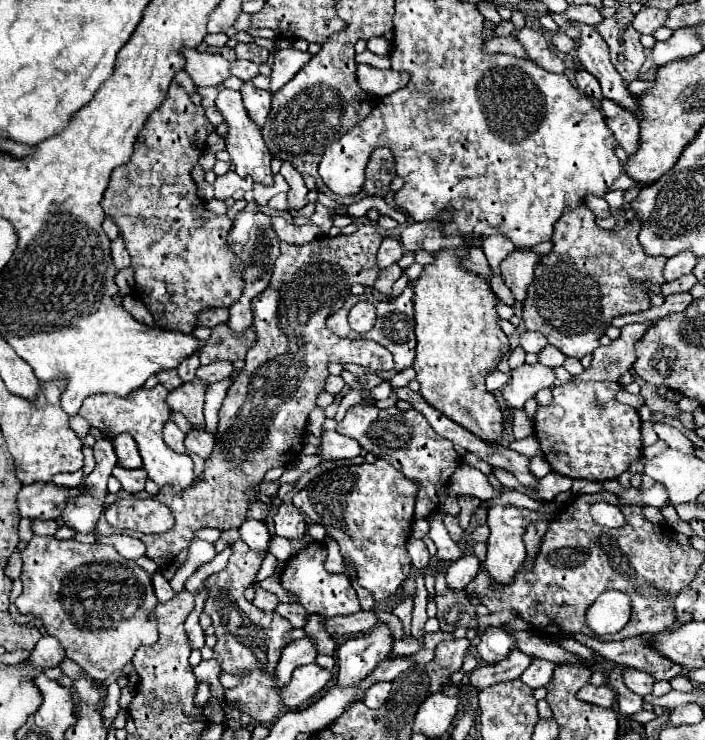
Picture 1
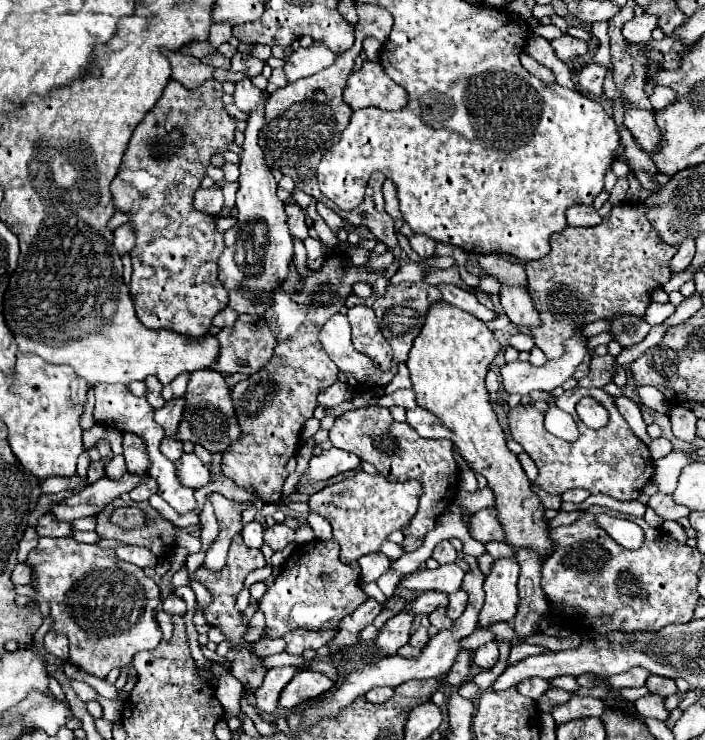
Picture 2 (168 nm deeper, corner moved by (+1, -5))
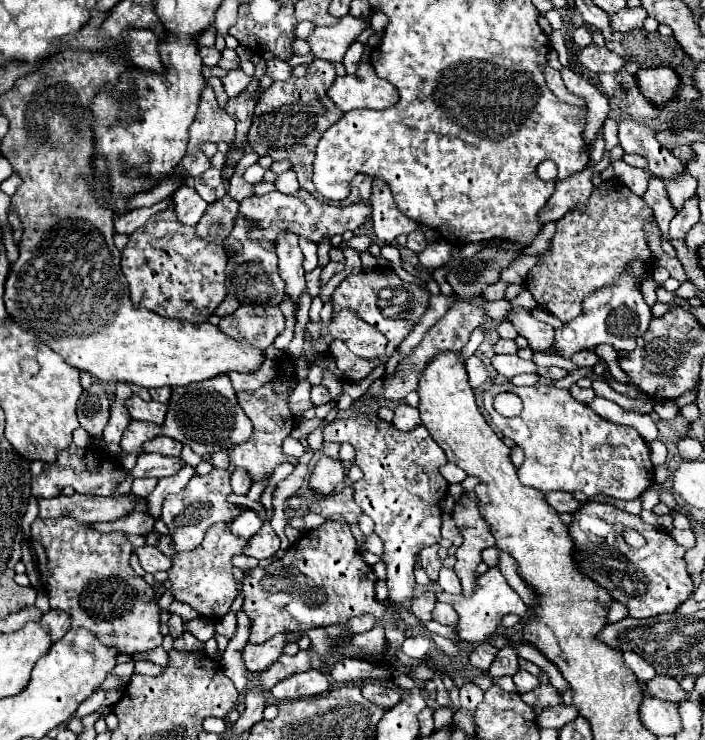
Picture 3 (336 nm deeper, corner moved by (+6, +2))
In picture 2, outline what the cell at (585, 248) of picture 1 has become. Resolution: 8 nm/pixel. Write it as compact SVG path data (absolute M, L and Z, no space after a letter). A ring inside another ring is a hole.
M618 203L612 207L610 219L598 227L566 227L550 237L550 253L538 261L526 263L528 291L534 299L534 307L542 315L538 327L530 327L536 345L546 353L548 359L558 359L564 351L566 339L582 337L582 325L598 319L614 319L620 313L642 317L646 307L652 303L652 293L672 277L670 259L676 247L666 245L650 221L644 215L642 203Z

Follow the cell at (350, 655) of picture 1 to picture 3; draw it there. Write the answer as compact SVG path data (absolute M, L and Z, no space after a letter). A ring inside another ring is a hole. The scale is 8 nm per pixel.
M365 412L351 414L349 418L331 422L323 438L327 442L349 442L355 448L353 464L363 470L363 478L355 482L353 498L375 522L375 532L383 540L383 562L387 566L389 600L407 604L415 590L415 564L421 548L439 542L441 532L441 508L439 500L447 496L449 484L439 474L439 466L447 464L447 458L423 424L409 432L393 428L393 424L367 416Z

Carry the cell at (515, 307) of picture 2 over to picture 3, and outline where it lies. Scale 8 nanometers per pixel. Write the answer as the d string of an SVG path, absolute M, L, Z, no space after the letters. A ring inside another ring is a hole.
M513 308L513 314L509 318L519 332L529 342L529 348L533 352L543 352L543 354L557 354L553 350L553 340L555 340L555 330L549 324L543 324L535 320L525 308Z

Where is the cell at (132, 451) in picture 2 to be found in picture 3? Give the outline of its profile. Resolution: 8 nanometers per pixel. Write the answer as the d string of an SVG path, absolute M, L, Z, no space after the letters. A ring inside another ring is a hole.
M215 376L201 384L189 384L187 388L175 388L169 400L167 418L161 426L131 422L121 438L121 450L125 452L141 452L143 442L155 436L169 436L173 440L183 440L183 444L191 446L191 450L199 456L213 454L219 450L229 450L245 440L249 440L253 432L253 424L239 408L235 390L231 386L229 376Z

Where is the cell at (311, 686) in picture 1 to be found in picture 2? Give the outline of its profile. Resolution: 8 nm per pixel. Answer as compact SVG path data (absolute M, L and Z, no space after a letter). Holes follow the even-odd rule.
M298 671L292 681L282 689L280 693L280 707L282 709L294 709L300 703L306 703L310 699L320 697L322 693L330 691L334 687L334 681L328 679L322 673L316 671Z

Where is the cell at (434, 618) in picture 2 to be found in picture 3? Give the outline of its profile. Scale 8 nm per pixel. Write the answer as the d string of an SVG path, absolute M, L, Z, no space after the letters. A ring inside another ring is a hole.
M423 592L409 602L409 608L419 620L427 622L427 620L431 620L431 610L433 610L435 602L437 602L437 596L433 592Z

